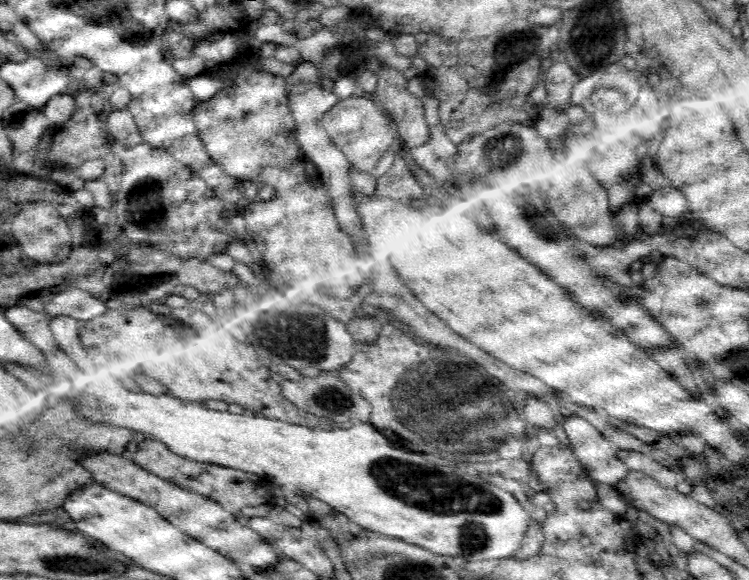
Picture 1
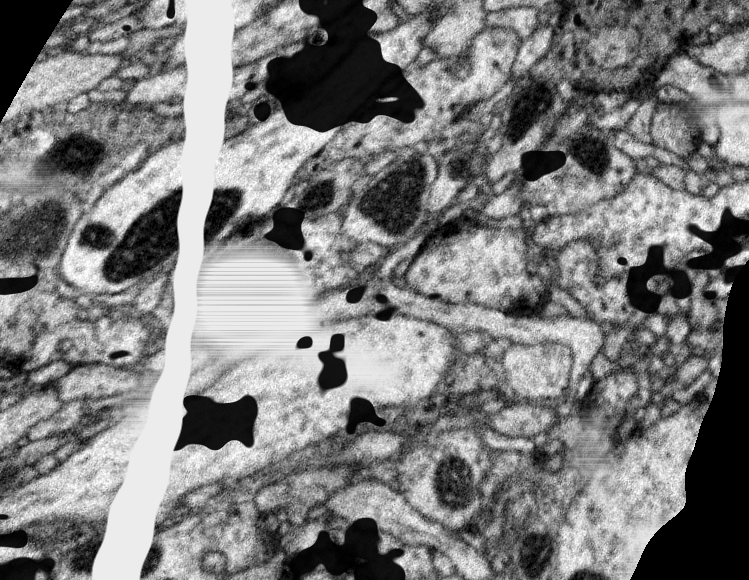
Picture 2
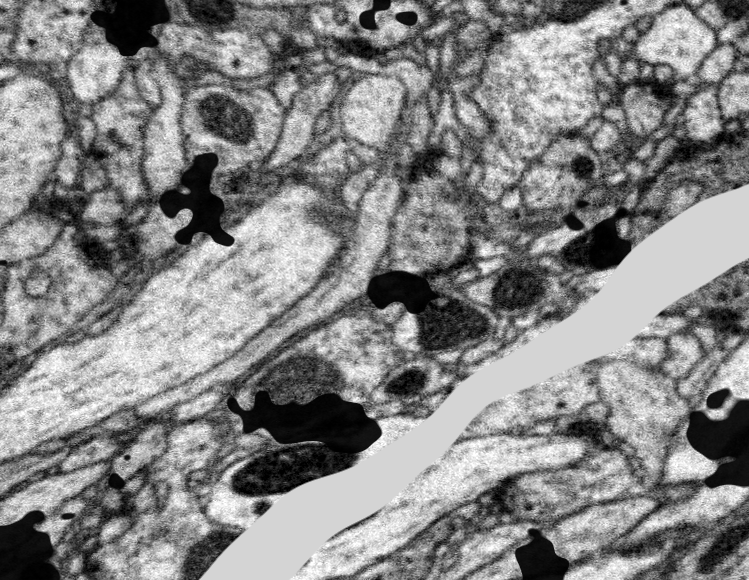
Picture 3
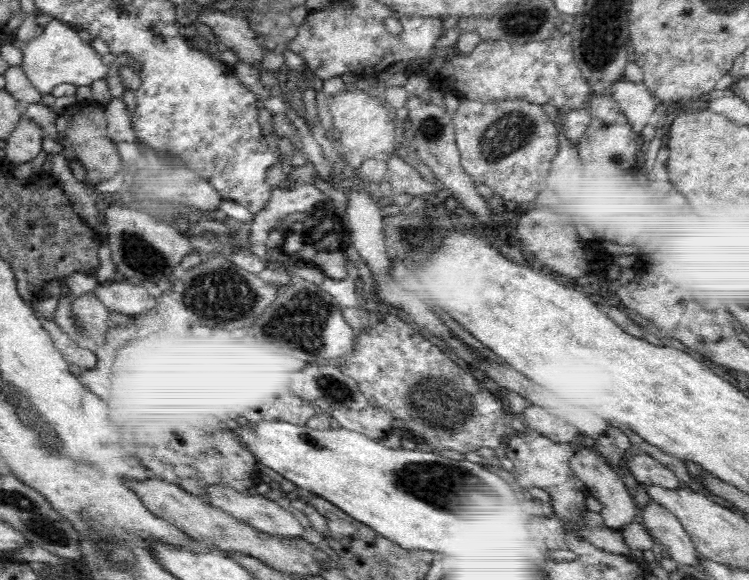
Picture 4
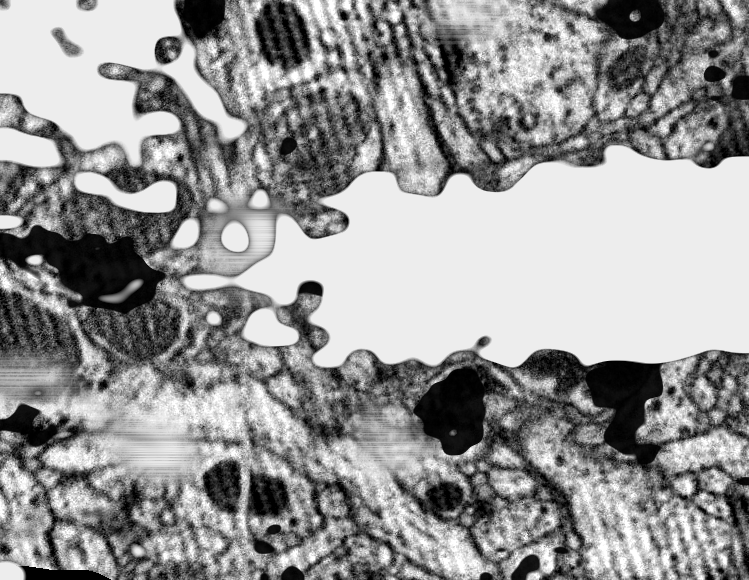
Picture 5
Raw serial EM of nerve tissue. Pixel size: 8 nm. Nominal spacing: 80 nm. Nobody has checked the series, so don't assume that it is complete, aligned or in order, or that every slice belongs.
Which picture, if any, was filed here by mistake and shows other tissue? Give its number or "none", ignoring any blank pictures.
5

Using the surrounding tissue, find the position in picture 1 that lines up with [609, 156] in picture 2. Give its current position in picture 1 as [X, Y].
[137, 178]

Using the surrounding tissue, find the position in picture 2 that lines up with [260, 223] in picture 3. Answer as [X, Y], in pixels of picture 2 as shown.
[374, 395]

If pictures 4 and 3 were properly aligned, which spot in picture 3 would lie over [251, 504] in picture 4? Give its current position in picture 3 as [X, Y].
[510, 522]

